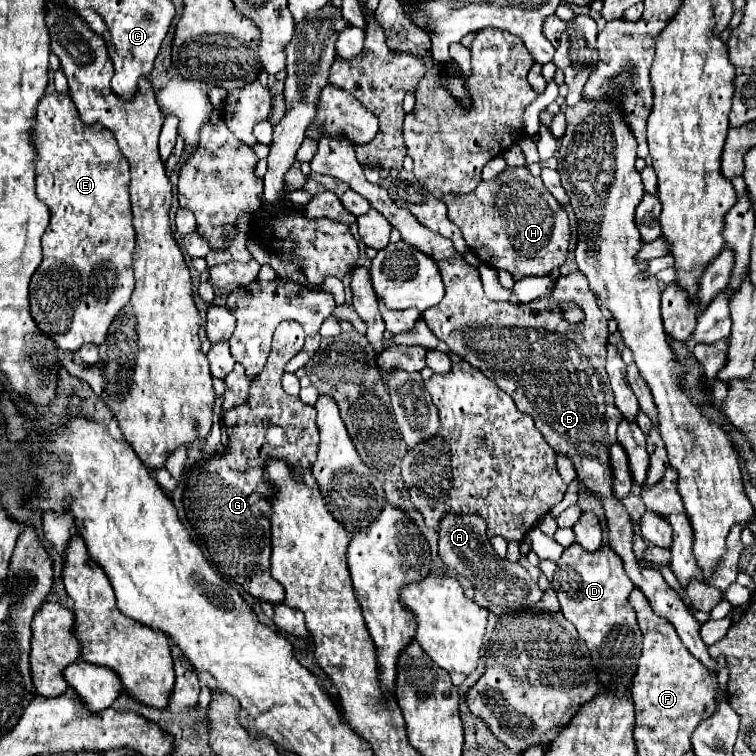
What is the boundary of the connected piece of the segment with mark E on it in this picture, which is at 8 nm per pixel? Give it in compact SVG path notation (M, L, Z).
M47 92L41 102L37 104L37 114L35 114L35 124L31 128L31 140L35 144L37 156L35 156L35 172L37 172L37 196L39 200L43 200L49 210L51 210L51 222L41 238L43 244L43 262L37 268L37 272L31 278L31 314L35 318L35 322L39 324L39 330L43 330L45 334L49 334L59 348L69 350L69 352L77 352L83 344L87 342L95 342L95 344L103 344L105 336L107 336L107 328L111 326L113 318L121 312L121 308L127 304L127 300L131 298L133 292L133 250L135 250L135 230L131 224L131 208L129 208L129 164L125 160L125 156L121 156L119 146L115 144L115 138L111 136L109 130L105 130L101 124L83 124L83 120L77 114L77 108L71 100L69 94L63 92Z

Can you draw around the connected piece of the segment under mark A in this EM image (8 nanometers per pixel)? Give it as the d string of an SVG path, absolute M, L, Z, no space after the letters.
M443 514L439 522L439 556L445 562L445 566L459 576L465 576L475 586L475 602L483 608L493 610L495 614L503 616L509 610L519 610L526 600L526 606L532 606L539 601L543 592L537 586L537 582L531 578L531 574L519 564L519 572L509 572L511 564L497 556L493 550L489 538L487 538L487 522L483 522L483 516L455 516L455 514Z

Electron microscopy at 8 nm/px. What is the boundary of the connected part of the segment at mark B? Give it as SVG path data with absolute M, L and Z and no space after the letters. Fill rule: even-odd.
M323 136L323 140L319 140L319 152L311 160L311 170L347 182L355 192L363 194L369 200L371 208L383 214L391 222L391 226L399 230L401 238L407 244L427 252L431 258L437 258L445 284L445 296L437 306L423 312L423 318L429 324L431 332L439 340L443 340L451 352L479 368L487 378L495 380L497 386L515 400L515 406L535 420L535 426L543 434L547 444L557 454L563 454L573 462L577 478L603 500L609 546L621 556L631 582L643 590L643 594L651 602L653 612L667 618L675 626L687 650L697 656L707 668L715 670L717 662L709 658L707 646L699 636L701 624L685 608L681 596L663 580L661 572L657 568L641 566L635 558L635 524L623 502L615 500L615 492L611 488L613 476L607 452L611 450L613 442L617 442L617 426L623 418L619 416L619 410L611 400L611 388L607 388L607 320L597 306L595 292L591 292L587 278L579 270L575 270L567 276L559 276L549 296L537 298L527 304L493 302L483 292L479 272L475 268L469 268L469 264L453 248L453 242L449 238L443 238L441 234L423 226L407 208L399 208L389 198L385 188L367 182L363 166L355 158L355 150L351 148L351 144L347 144L347 140L343 140L343 136ZM561 302L575 302L585 312L585 318L577 324L571 324L569 320L565 320L563 310L559 308Z

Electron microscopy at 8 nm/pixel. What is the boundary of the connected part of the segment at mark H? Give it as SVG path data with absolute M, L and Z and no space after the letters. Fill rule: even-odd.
M527 166L505 168L495 180L481 182L467 196L445 196L443 202L449 208L449 220L457 224L469 248L489 266L501 268L513 274L515 280L525 276L547 276L553 268L567 262L567 248L571 242L571 226L565 208L543 186L543 180L533 176Z

